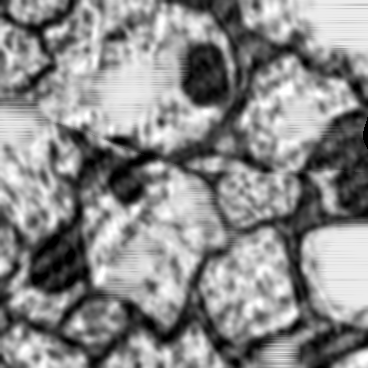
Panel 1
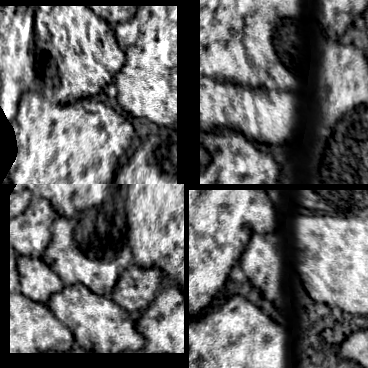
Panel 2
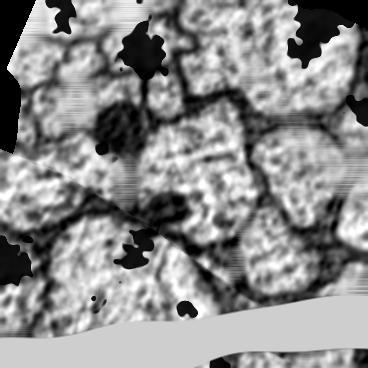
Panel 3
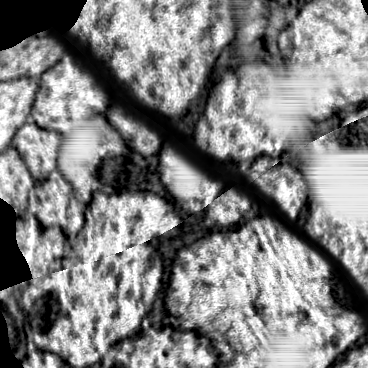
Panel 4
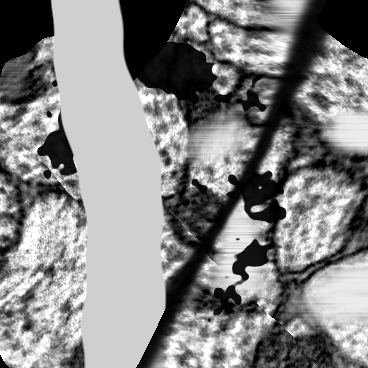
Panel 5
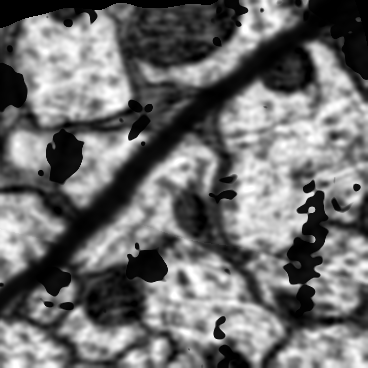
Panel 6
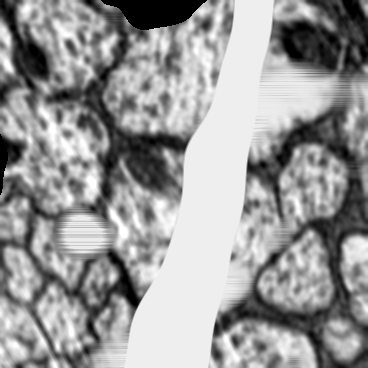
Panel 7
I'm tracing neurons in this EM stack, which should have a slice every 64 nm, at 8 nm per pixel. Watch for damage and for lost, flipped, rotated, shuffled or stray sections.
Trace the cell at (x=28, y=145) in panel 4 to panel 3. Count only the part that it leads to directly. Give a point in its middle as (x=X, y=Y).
(x=83, y=60)

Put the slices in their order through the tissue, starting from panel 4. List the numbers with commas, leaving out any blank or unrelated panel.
4, 7, 3, 6, 5, 2, 1

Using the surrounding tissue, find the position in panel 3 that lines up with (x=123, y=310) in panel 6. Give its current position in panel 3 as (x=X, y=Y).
(x=107, y=123)

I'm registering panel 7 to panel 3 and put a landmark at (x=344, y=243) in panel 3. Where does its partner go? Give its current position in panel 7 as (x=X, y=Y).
(x=354, y=237)

